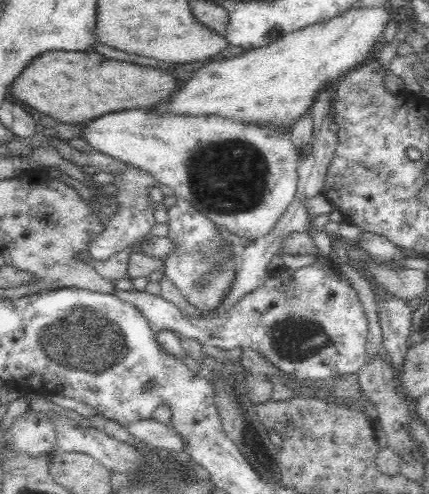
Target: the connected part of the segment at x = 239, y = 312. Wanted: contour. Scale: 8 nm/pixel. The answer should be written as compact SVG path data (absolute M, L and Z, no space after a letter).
M328 259L327 262L317 260L311 266L301 267L299 270L283 267L272 271L263 286L239 298L221 317L185 317L161 296L152 296L147 292L129 292L117 287L112 295L139 310L153 331L157 330L159 333L168 329L188 339L197 339L202 345L209 344L223 350L247 346L259 354L262 353L266 357L265 360L277 369L299 380L325 380L343 374L353 374L365 364L367 358L365 342L369 323L363 305L348 279L342 276L339 268Z

